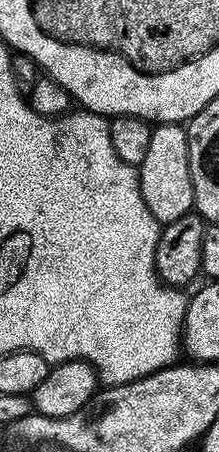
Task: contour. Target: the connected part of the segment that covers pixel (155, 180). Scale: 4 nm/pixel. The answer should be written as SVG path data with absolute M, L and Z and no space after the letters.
M157 124L152 127L145 162L138 164L137 171L141 198L145 198L145 206L149 206L153 218L158 220L160 225L167 225L194 209L193 178L189 174L187 129L183 124Z

